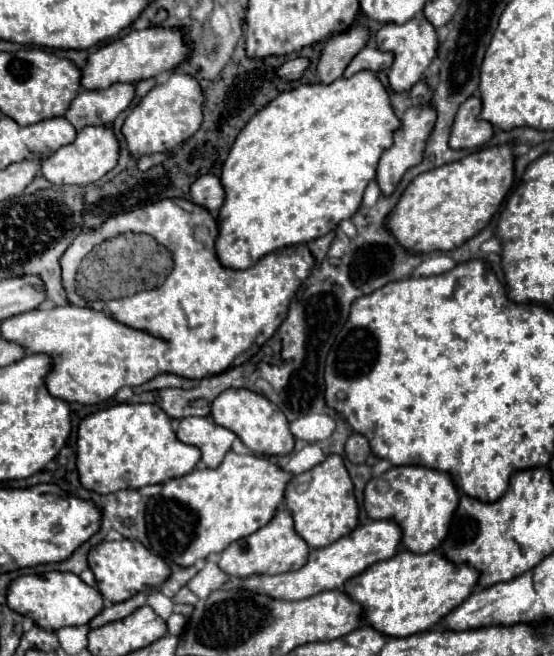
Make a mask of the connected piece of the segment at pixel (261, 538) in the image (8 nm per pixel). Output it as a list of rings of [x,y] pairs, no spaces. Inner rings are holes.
[[[281,507],[277,515],[259,531],[243,537],[221,551],[219,567],[231,577],[253,577],[253,573],[285,573],[289,569],[301,569],[305,565],[305,557],[309,557],[307,543],[297,535],[293,527],[293,517],[287,507]]]

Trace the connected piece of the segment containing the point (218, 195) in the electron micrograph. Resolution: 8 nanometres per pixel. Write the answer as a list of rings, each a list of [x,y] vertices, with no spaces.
[[[215,173],[201,175],[193,185],[191,185],[191,201],[209,209],[213,215],[221,209],[225,201],[225,189],[221,189],[221,181]]]

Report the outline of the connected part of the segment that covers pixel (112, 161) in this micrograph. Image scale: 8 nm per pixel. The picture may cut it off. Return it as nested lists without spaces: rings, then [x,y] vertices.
[[[87,125],[77,133],[75,143],[57,149],[51,157],[47,157],[43,165],[43,175],[55,185],[89,185],[99,181],[105,173],[109,173],[119,161],[119,139],[111,125]]]

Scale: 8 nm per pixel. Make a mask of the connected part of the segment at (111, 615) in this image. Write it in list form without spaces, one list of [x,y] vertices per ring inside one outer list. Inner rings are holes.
[[[137,593],[135,597],[123,601],[123,603],[115,603],[115,605],[109,605],[105,607],[91,623],[89,627],[91,629],[97,629],[101,625],[107,625],[111,621],[119,621],[119,619],[125,619],[127,615],[131,615],[135,609],[139,609],[141,605],[145,605],[145,599],[147,599],[147,593]]]

